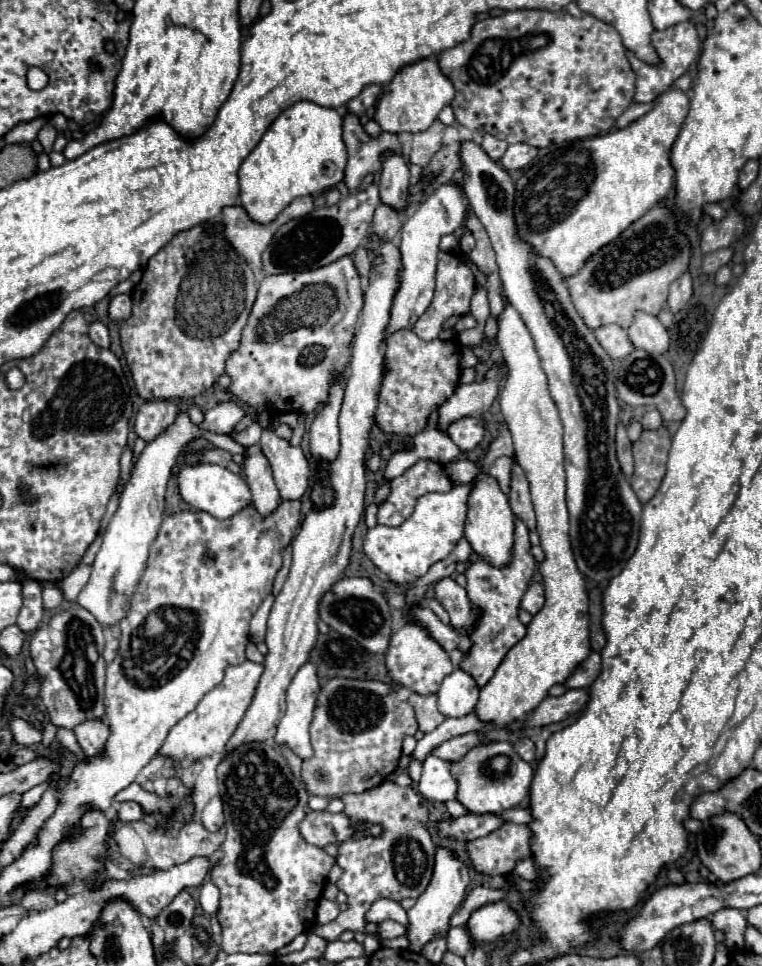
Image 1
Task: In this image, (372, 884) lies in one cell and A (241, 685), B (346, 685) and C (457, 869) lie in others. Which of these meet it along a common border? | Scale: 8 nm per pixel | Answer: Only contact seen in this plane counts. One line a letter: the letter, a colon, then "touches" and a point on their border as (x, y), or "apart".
A: apart
B: touches (365, 790)
C: touches (431, 875)

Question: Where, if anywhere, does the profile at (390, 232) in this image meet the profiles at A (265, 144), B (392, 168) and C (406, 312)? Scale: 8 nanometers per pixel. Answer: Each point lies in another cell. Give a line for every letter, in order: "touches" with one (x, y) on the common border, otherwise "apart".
A: apart
B: touches (392, 206)
C: touches (401, 226)

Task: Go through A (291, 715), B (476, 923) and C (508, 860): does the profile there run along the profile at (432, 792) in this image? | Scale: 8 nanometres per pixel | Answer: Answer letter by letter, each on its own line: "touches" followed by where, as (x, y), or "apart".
A: apart
B: apart
C: apart

